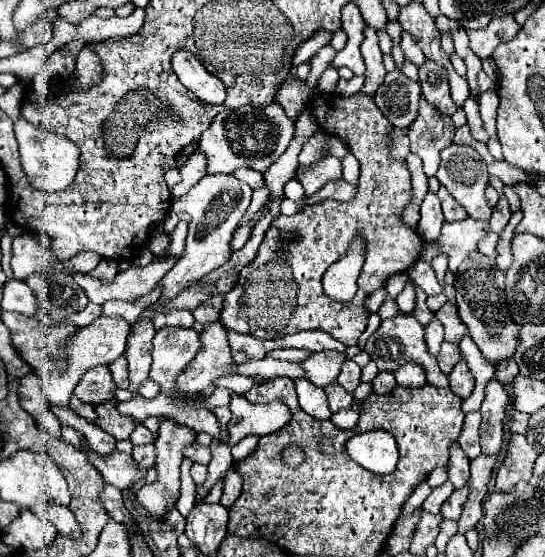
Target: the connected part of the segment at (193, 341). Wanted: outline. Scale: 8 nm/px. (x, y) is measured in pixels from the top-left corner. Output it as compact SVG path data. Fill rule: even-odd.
M163 327L153 337L153 365L151 379L159 383L163 391L179 395L175 387L175 377L181 369L199 353L201 339L195 329L183 327Z

